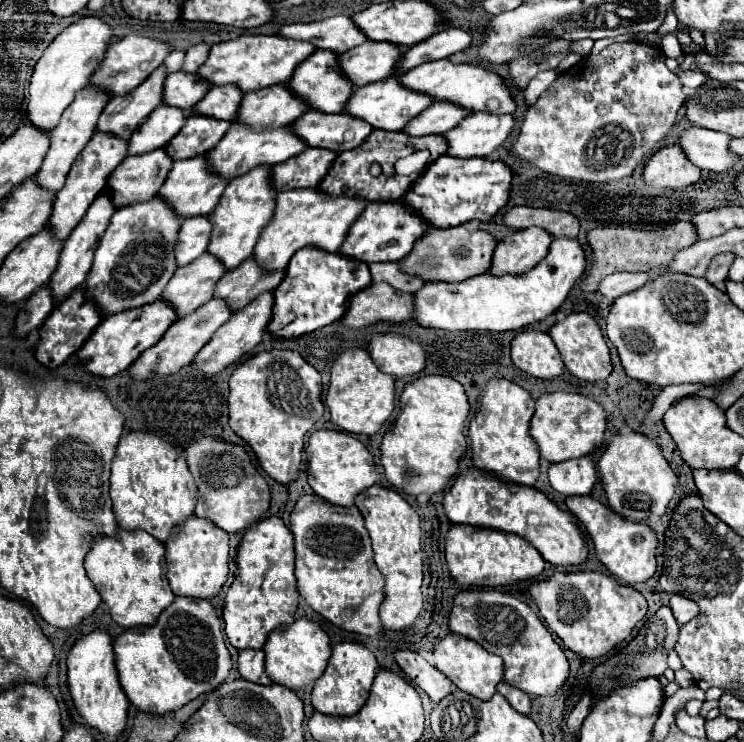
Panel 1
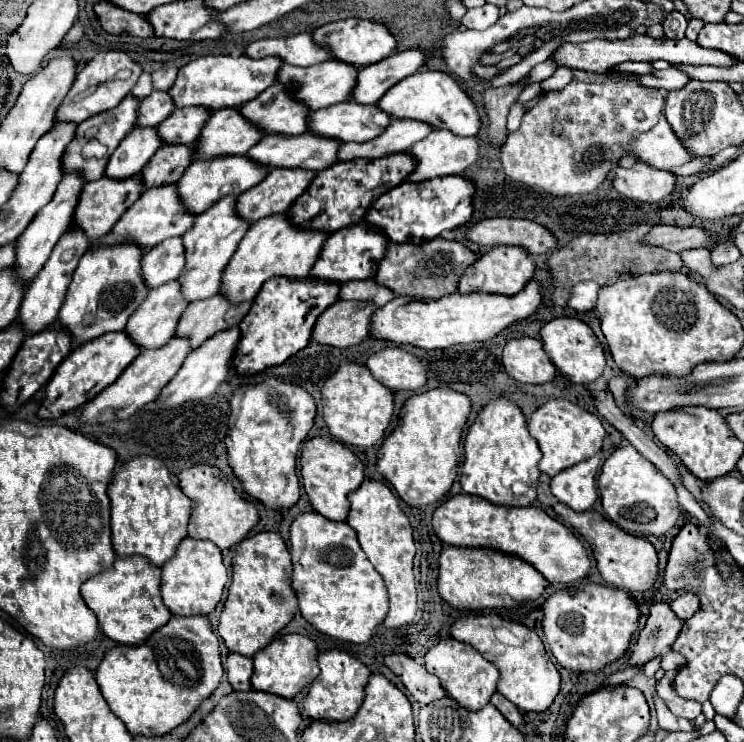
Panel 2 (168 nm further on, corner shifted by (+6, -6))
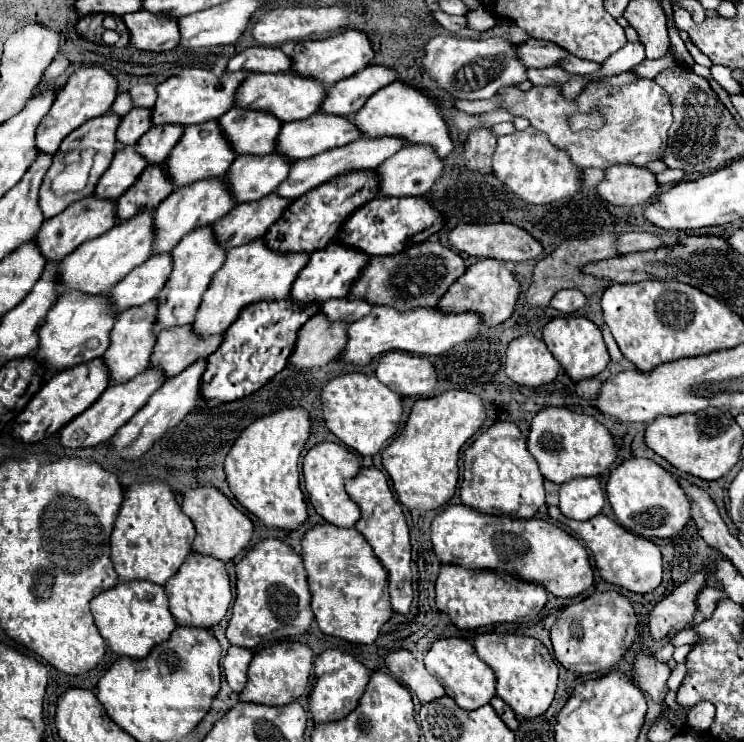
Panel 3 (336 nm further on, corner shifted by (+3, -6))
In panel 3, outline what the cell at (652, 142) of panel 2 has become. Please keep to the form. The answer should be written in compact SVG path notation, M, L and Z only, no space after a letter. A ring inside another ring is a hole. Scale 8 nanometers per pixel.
M638 79L638 81L634 81L630 85L622 85L622 87L606 85L602 81L596 81L596 83L586 85L582 89L582 93L572 101L562 95L560 85L540 85L540 87L532 87L530 91L520 91L518 87L502 87L498 91L498 97L500 97L500 109L506 109L514 117L526 117L530 121L530 125L534 129L546 133L548 139L552 141L552 145L562 149L578 169L586 169L586 167L608 169L608 167L618 165L618 163L630 163L630 165L644 167L648 161L660 159L664 155L666 131L672 125L670 99L664 93L664 89L660 89L660 85L656 85L656 81L652 81L652 79ZM590 111L598 111L604 117L604 127L598 129L598 131L582 129L582 131L574 133L570 129L568 117L572 113L590 113Z

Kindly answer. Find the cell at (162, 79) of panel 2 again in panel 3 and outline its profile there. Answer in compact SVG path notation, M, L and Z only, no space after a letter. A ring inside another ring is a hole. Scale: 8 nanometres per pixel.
M140 83L128 89L132 107L152 107L152 101L156 101L156 85L154 83Z

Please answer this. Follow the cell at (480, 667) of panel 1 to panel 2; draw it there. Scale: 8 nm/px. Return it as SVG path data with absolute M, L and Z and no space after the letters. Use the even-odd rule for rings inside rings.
M451 637L439 641L435 647L429 649L429 653L425 655L425 667L427 667L427 671L431 671L433 675L439 677L447 695L451 699L455 699L467 711L483 709L489 703L491 695L495 693L495 685L497 685L497 679L499 679L497 667L493 663L483 659L477 653L477 649L465 645L457 639L451 639Z

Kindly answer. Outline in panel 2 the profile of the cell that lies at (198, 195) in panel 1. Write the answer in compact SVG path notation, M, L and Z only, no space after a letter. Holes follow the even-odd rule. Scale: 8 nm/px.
M177 183L151 187L123 213L121 221L117 221L111 235L105 235L101 241L105 243L133 241L137 245L143 245L143 249L151 249L169 237L181 237L187 229L191 229L193 221L195 221L195 215L189 213L185 203L181 201L177 193Z

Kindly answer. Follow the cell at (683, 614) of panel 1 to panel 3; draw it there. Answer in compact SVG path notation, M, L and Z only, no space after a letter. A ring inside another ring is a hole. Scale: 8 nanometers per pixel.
M706 587L706 589L700 593L698 601L696 601L696 603L698 603L698 611L704 613L706 617L710 617L710 615L714 613L714 609L716 609L716 603L722 601L722 599L726 599L726 593L724 593L724 591Z

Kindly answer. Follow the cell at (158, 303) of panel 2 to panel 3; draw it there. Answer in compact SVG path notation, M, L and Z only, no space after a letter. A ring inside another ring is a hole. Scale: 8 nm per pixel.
M156 301L126 309L118 321L114 323L112 331L110 331L110 345L106 349L106 353L102 355L104 365L108 369L108 379L112 385L124 383L132 377L136 377L138 373L142 373L148 367L150 361L150 353L152 353L152 345L156 343L156 337L152 337L152 321L156 315Z

